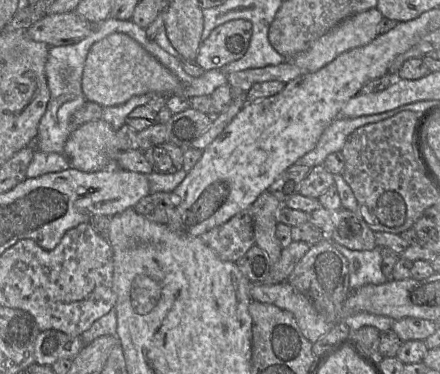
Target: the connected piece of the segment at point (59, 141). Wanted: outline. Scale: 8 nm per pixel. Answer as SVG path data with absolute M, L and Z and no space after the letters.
M111 16L100 24L94 24L93 31L79 42L65 46L50 47L45 65L50 98L38 126L34 155L26 171L27 178L37 178L48 173L61 172L71 168L67 158L63 155L63 151L69 135L77 128L73 127L72 116L86 102L81 86L85 60L90 47L95 42L113 33L124 33L139 44L150 42L163 50L154 40L148 39L145 29L132 20L119 20Z

